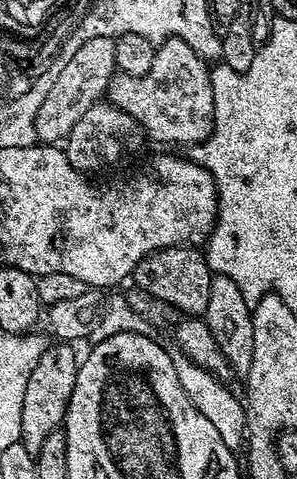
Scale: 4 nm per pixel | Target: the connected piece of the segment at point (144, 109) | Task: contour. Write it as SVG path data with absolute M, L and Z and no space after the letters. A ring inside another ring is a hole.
M166 38L155 47L153 64L145 75L117 72L108 81L107 101L122 108L140 125L149 139L173 142L191 148L212 135L214 124L214 92L210 66L181 38Z

